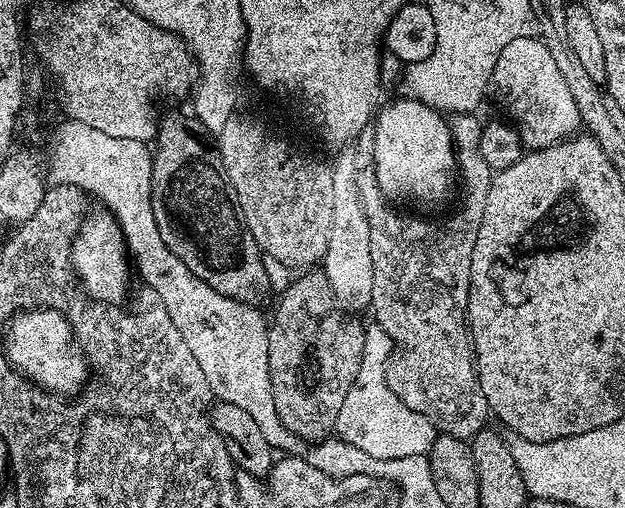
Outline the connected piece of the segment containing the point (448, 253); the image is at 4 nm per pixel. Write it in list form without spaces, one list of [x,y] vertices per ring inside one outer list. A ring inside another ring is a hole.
[[[456,113],[449,121],[457,165],[461,177],[463,173],[467,180],[467,186],[463,189],[463,206],[444,221],[406,217],[398,213],[395,210],[398,208],[384,197],[373,163],[374,124],[366,125],[353,142],[353,183],[357,185],[357,195],[361,199],[361,211],[365,211],[365,219],[369,219],[369,251],[373,254],[373,299],[369,309],[375,312],[374,324],[383,328],[393,343],[387,366],[387,386],[407,407],[430,419],[440,434],[464,439],[480,433],[489,421],[487,400],[479,386],[479,377],[475,374],[473,346],[467,324],[473,247],[477,244],[477,231],[481,215],[485,215],[485,199],[493,176],[492,169],[485,163],[479,150],[481,121],[477,118],[475,113]]]

